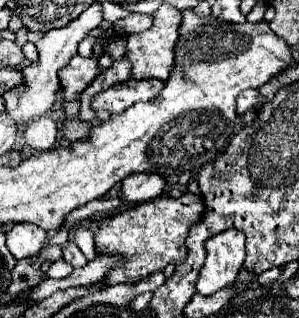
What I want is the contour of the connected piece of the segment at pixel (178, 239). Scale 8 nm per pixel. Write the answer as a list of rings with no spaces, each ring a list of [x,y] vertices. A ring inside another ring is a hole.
[[[185,193],[177,199],[157,197],[157,199],[145,201],[141,205],[135,205],[127,211],[121,211],[117,215],[105,217],[99,223],[99,229],[95,233],[95,253],[97,255],[121,255],[127,261],[121,267],[109,269],[107,275],[99,281],[99,285],[135,283],[155,271],[163,271],[167,263],[177,265],[177,263],[185,261],[187,231],[193,223],[197,223],[201,219],[201,213],[203,213],[201,197],[193,195],[193,193]]]

